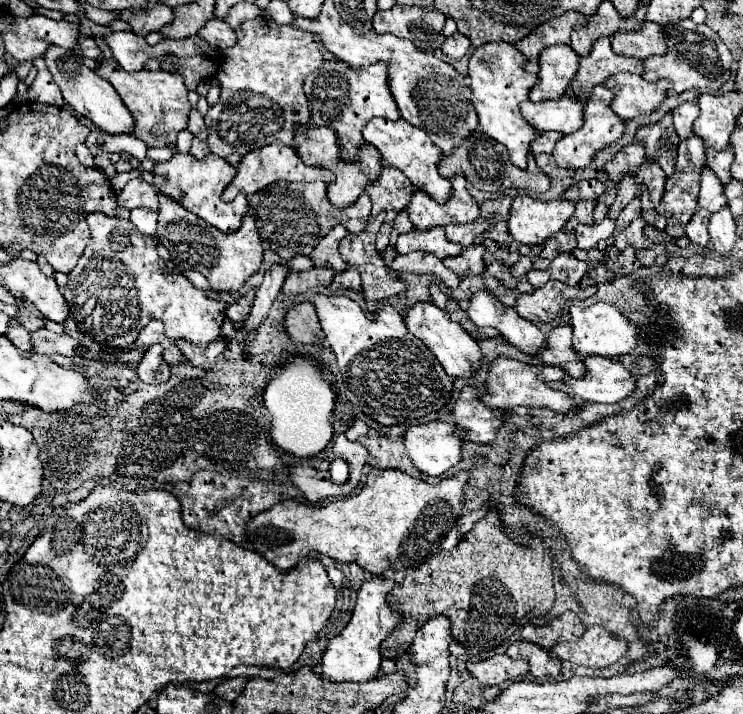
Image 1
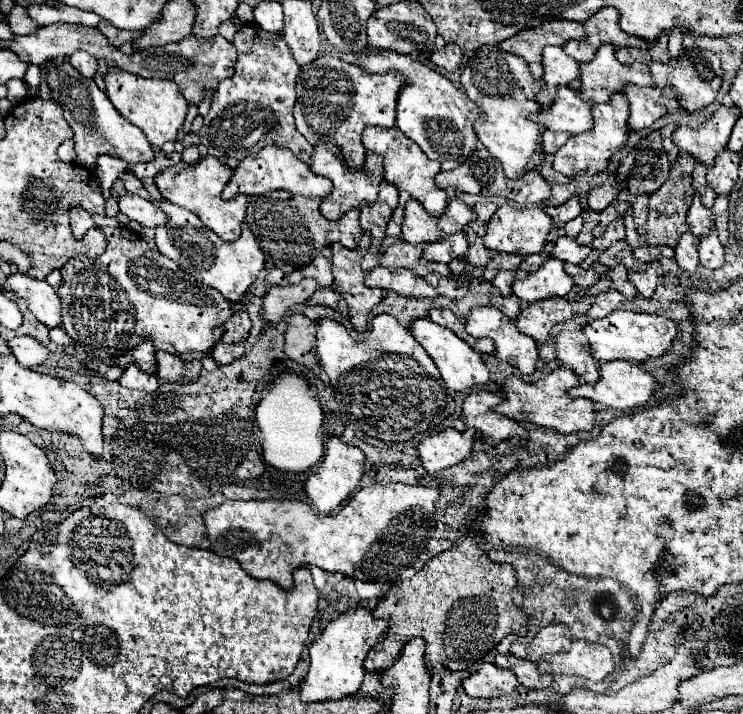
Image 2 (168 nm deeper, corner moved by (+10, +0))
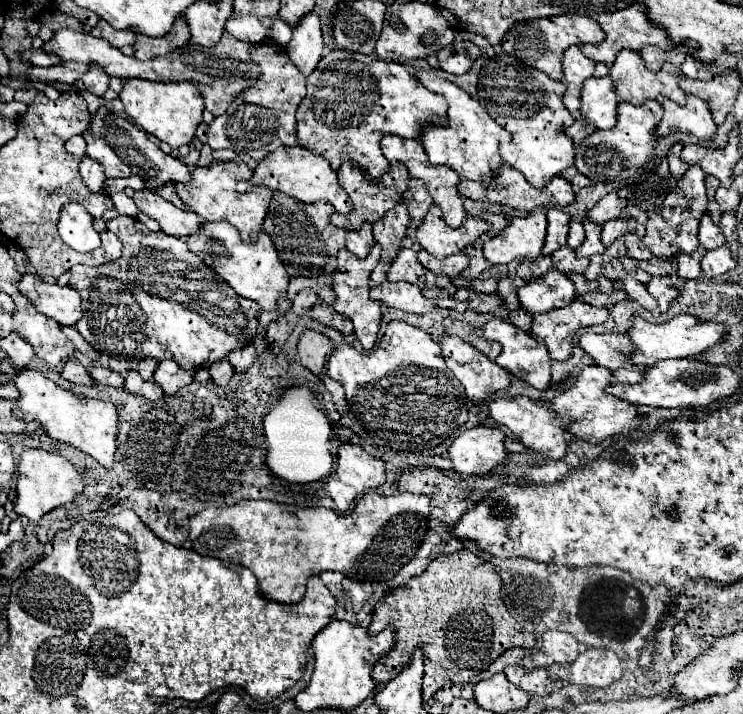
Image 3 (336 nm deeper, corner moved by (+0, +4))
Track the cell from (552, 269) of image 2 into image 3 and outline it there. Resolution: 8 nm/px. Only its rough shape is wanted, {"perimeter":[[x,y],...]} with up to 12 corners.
{"perimeter":[[548,272],[518,288],[520,306],[542,314],[568,306],[574,284]]}

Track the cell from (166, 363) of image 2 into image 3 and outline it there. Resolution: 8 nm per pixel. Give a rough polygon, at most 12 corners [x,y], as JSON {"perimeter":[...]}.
{"perimeter":[[162,360],[154,378],[162,386],[164,396],[172,396],[194,374],[184,372],[176,362]]}

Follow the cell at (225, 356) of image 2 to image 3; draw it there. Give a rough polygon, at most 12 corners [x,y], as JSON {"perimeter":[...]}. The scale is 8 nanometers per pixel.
{"perimeter":[[228,360],[210,364],[210,380],[226,386],[234,376]]}

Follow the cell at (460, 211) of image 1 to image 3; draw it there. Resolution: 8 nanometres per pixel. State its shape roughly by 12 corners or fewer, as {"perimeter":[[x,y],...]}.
{"perimeter":[[440,206],[428,210],[416,238],[438,260],[458,254],[488,230],[468,216],[458,230],[444,222]]}

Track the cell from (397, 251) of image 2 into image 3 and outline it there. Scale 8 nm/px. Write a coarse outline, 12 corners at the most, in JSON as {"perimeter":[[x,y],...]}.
{"perimeter":[[400,250],[388,272],[390,282],[410,282],[422,290],[438,286],[456,294],[446,276],[428,272],[416,250]]}

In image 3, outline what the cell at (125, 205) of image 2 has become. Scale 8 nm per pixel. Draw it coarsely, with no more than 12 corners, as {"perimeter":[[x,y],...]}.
{"perimeter":[[134,192],[134,202],[168,236],[186,238],[200,216],[180,210],[154,192]]}

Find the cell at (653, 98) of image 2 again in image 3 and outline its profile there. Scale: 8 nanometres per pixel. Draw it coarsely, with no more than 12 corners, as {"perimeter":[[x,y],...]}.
{"perimeter":[[688,96],[686,106],[660,98],[664,118],[658,136],[684,132],[714,140],[716,124],[706,102]]}

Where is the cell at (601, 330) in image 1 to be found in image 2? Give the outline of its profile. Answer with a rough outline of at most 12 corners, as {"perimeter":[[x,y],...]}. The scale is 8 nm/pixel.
{"perimeter":[[614,310],[582,324],[598,362],[642,362],[678,336],[666,316]]}

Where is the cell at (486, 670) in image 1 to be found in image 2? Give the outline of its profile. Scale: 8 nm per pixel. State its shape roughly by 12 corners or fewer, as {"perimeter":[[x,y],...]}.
{"perimeter":[[492,662],[462,682],[472,698],[510,694],[518,678]]}

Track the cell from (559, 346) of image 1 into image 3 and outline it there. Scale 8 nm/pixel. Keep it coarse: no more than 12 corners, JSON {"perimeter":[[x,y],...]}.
{"perimeter":[[624,334],[580,336],[580,346],[614,382],[638,384],[644,370],[630,360]]}

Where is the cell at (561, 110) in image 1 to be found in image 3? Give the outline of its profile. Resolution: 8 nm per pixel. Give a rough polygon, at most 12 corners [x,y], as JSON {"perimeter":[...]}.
{"perimeter":[[610,76],[588,78],[582,118],[596,128],[616,124],[620,98]]}

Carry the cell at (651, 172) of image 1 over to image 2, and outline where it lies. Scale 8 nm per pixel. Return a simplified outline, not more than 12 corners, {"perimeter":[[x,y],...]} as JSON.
{"perimeter":[[622,190],[618,200],[634,208],[634,222],[642,226],[648,218],[648,198]]}

